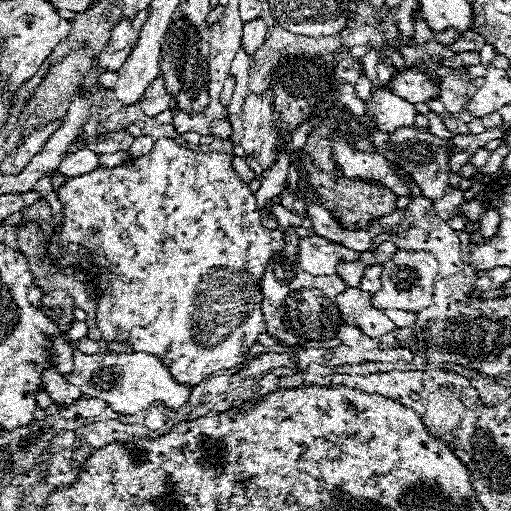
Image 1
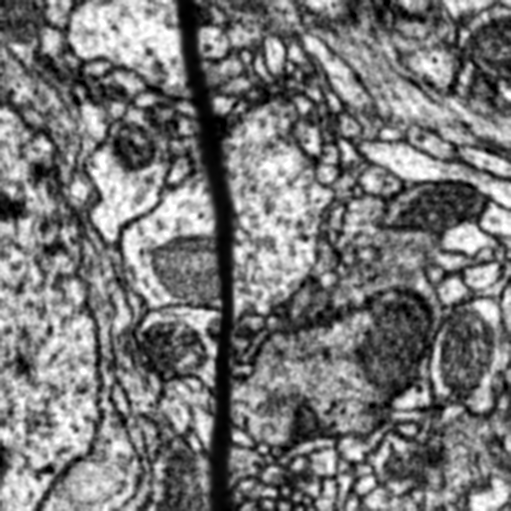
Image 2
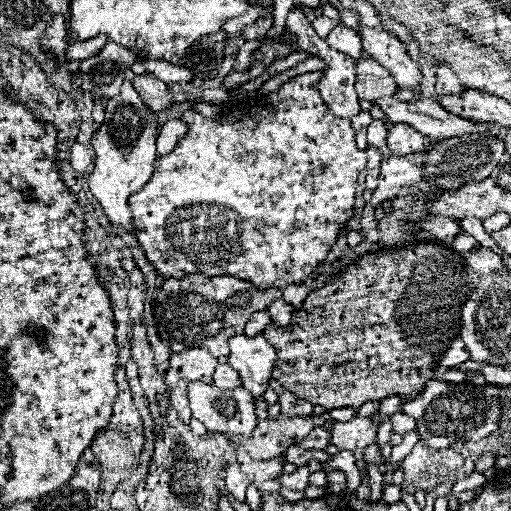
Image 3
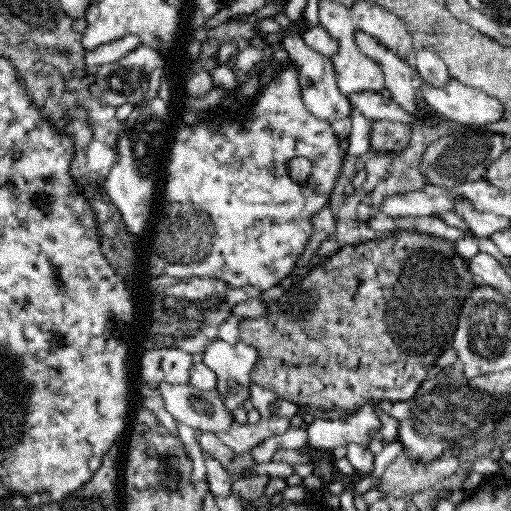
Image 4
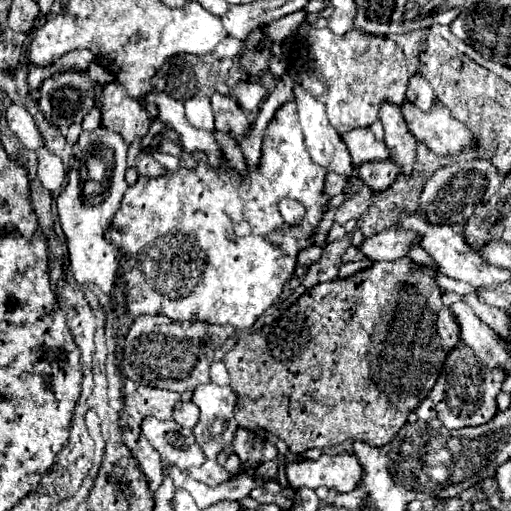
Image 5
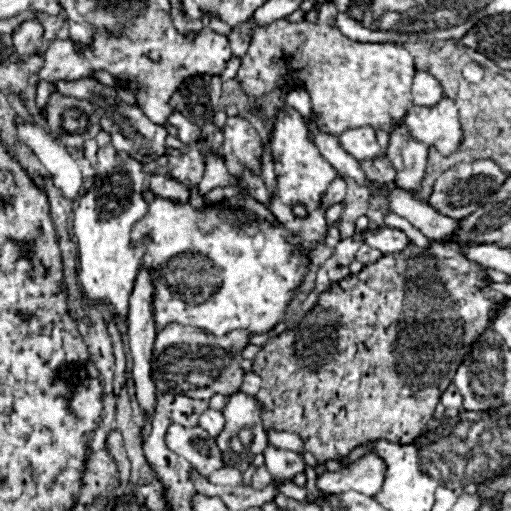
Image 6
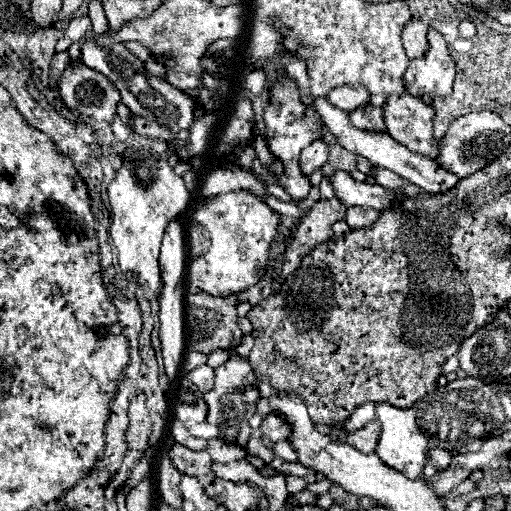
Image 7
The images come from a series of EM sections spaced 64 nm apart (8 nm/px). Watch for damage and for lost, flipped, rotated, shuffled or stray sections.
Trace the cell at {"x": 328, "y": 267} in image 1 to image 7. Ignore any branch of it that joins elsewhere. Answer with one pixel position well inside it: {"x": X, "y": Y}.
{"x": 233, "y": 401}

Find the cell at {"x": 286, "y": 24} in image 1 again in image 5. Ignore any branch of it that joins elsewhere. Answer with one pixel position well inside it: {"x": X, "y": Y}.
{"x": 465, "y": 397}

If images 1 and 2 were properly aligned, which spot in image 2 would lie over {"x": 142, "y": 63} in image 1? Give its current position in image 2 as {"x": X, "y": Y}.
{"x": 420, "y": 167}

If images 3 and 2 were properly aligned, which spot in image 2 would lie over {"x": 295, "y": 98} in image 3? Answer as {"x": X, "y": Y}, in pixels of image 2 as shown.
{"x": 256, "y": 141}

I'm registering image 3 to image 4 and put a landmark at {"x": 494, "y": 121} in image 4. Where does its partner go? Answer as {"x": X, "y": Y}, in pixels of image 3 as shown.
{"x": 502, "y": 122}

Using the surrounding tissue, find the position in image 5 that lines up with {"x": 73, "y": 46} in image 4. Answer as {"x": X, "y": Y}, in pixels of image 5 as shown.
{"x": 22, "y": 59}

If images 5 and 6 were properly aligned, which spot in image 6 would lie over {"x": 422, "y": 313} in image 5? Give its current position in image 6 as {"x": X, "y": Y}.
{"x": 440, "y": 296}

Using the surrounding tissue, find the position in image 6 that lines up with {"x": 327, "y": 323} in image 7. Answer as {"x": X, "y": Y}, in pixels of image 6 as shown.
{"x": 334, "y": 360}

